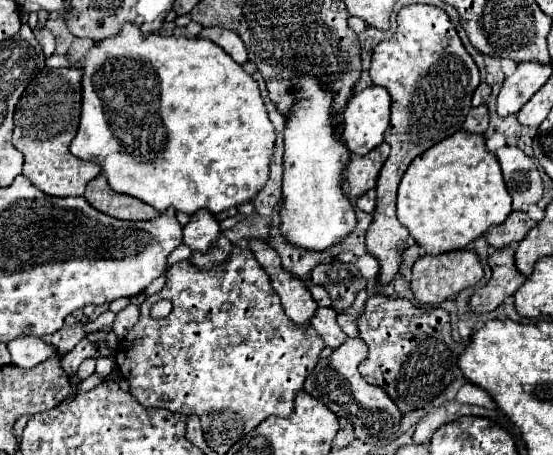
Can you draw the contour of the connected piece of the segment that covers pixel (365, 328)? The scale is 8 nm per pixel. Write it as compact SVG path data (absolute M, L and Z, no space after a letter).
M373 295L365 301L365 311L359 317L359 335L369 347L367 359L359 365L359 373L371 385L383 387L401 413L409 413L425 407L439 397L455 379L455 367L461 345L453 341L449 331L449 313L441 307L417 307L409 299L391 299L385 295Z

